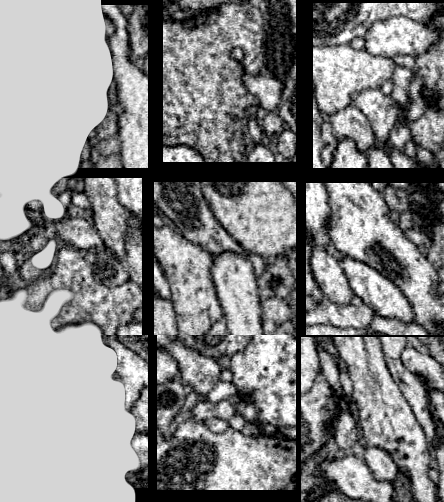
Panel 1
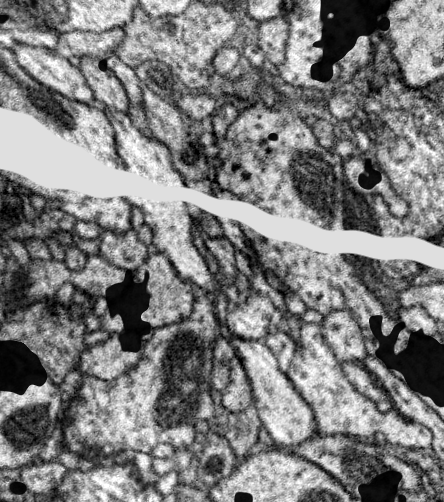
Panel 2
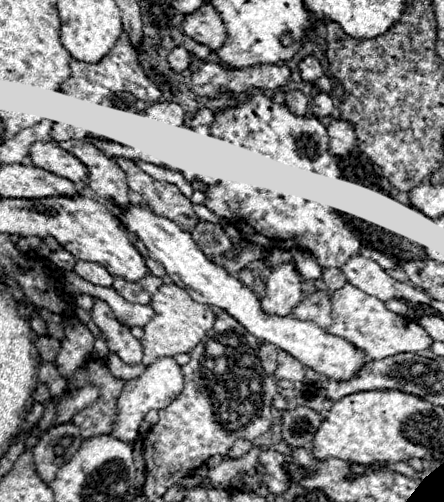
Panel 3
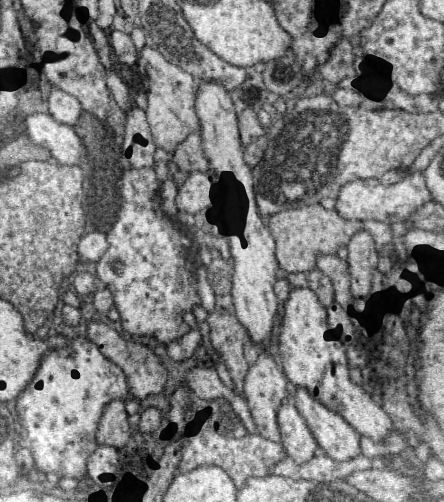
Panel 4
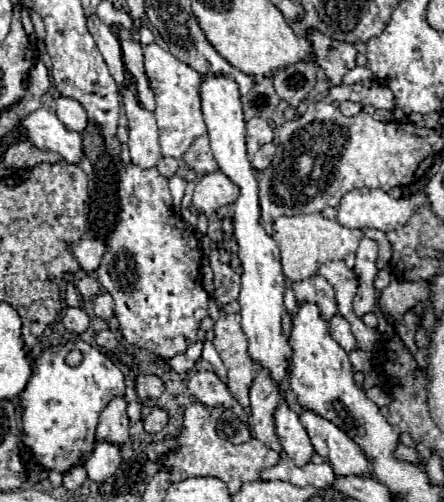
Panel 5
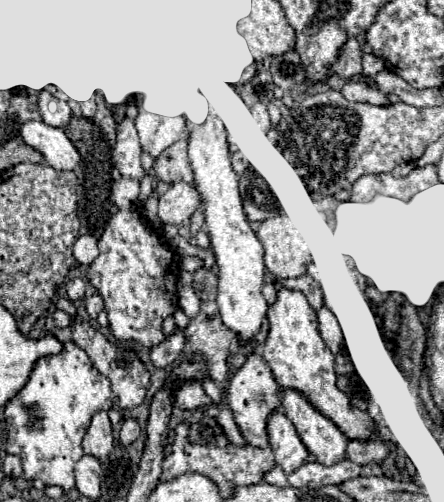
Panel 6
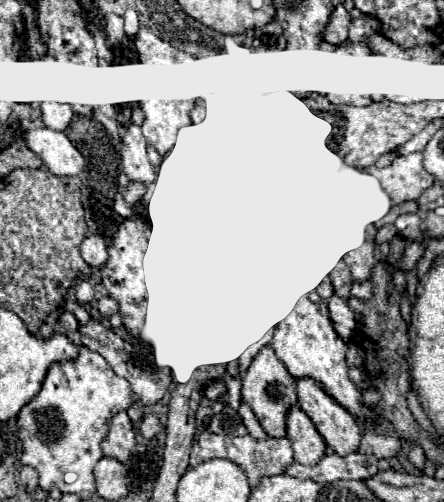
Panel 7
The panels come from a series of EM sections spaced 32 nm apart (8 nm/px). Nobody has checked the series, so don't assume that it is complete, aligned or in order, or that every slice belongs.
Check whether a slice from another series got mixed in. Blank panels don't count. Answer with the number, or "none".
none

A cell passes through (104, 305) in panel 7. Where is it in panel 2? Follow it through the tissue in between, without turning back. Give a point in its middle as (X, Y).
(323, 130)

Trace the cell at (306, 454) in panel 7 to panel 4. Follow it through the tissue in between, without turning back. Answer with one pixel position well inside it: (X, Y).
(300, 447)

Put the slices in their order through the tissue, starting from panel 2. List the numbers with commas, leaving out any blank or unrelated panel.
2, 1, 5, 3, 4, 6, 7

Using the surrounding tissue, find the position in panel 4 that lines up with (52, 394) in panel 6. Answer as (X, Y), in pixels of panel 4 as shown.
(63, 388)

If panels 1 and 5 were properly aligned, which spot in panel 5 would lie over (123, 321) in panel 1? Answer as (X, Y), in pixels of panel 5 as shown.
(245, 478)

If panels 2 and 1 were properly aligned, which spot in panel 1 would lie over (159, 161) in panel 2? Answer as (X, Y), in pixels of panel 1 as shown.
(130, 194)

